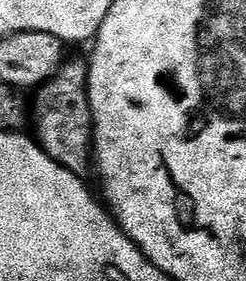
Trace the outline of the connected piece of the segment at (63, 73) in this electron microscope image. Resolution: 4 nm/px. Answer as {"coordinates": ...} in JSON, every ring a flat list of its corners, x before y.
{"coordinates":[[64,61,63,67,33,94,33,134,39,146,54,162,80,176,93,166,93,107,87,98,87,68,86,61]]}

